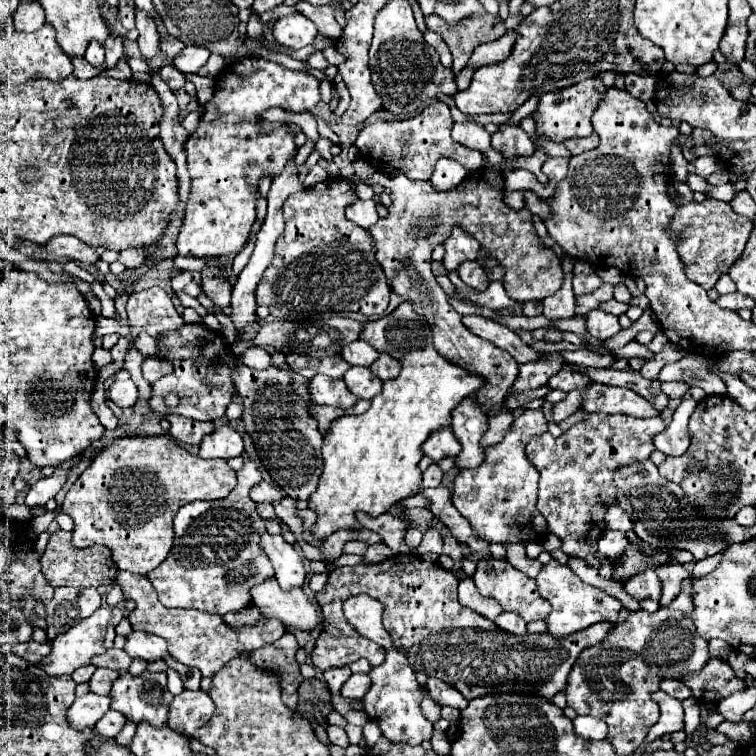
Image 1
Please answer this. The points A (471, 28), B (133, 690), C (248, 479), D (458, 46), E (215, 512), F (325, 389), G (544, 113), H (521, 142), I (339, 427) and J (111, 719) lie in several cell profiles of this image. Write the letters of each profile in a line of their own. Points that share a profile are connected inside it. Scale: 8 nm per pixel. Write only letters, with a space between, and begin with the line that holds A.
A D
B
C E
F
G
H
I
J

